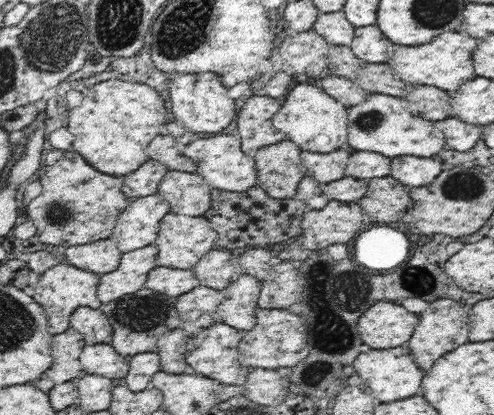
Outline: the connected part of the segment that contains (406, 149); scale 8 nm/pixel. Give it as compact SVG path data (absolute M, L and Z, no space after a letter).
M369 94L362 103L347 108L347 129L350 152L374 151L390 159L398 155L435 158L446 148L445 136L434 122L414 115L403 98L386 94Z

